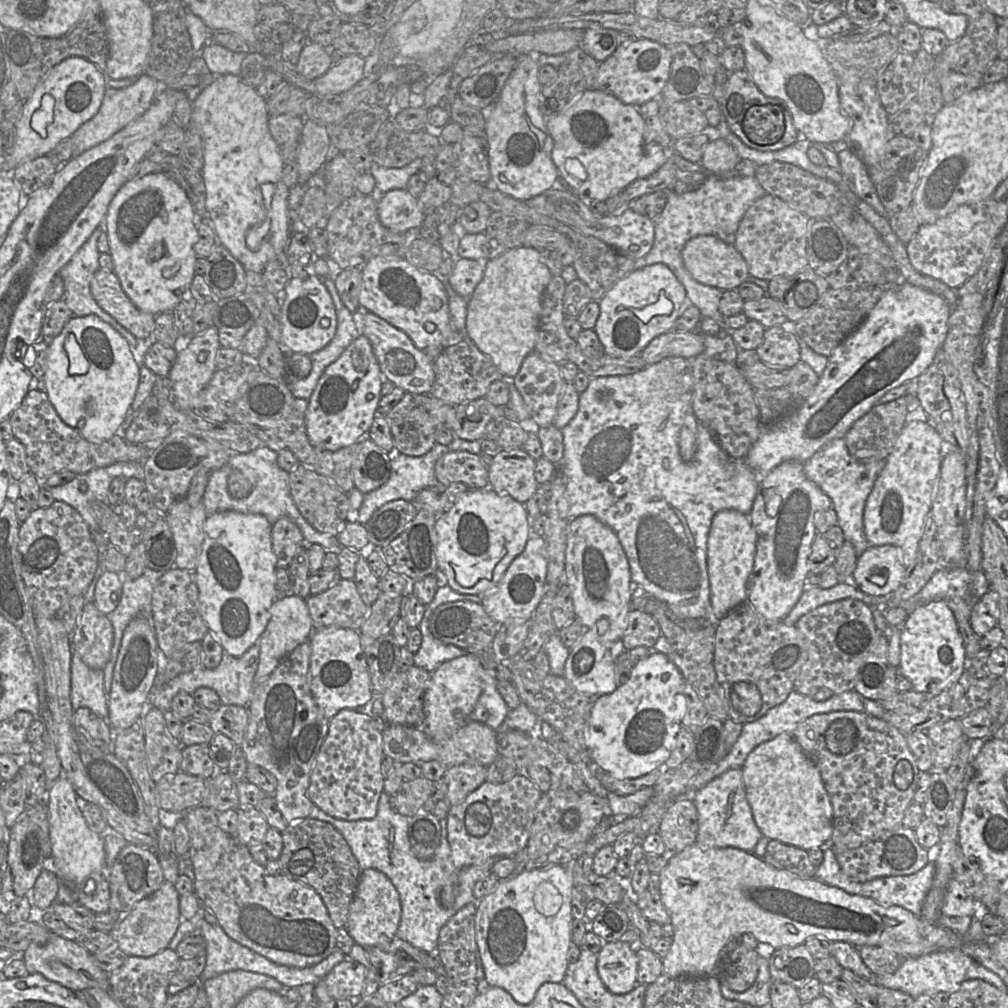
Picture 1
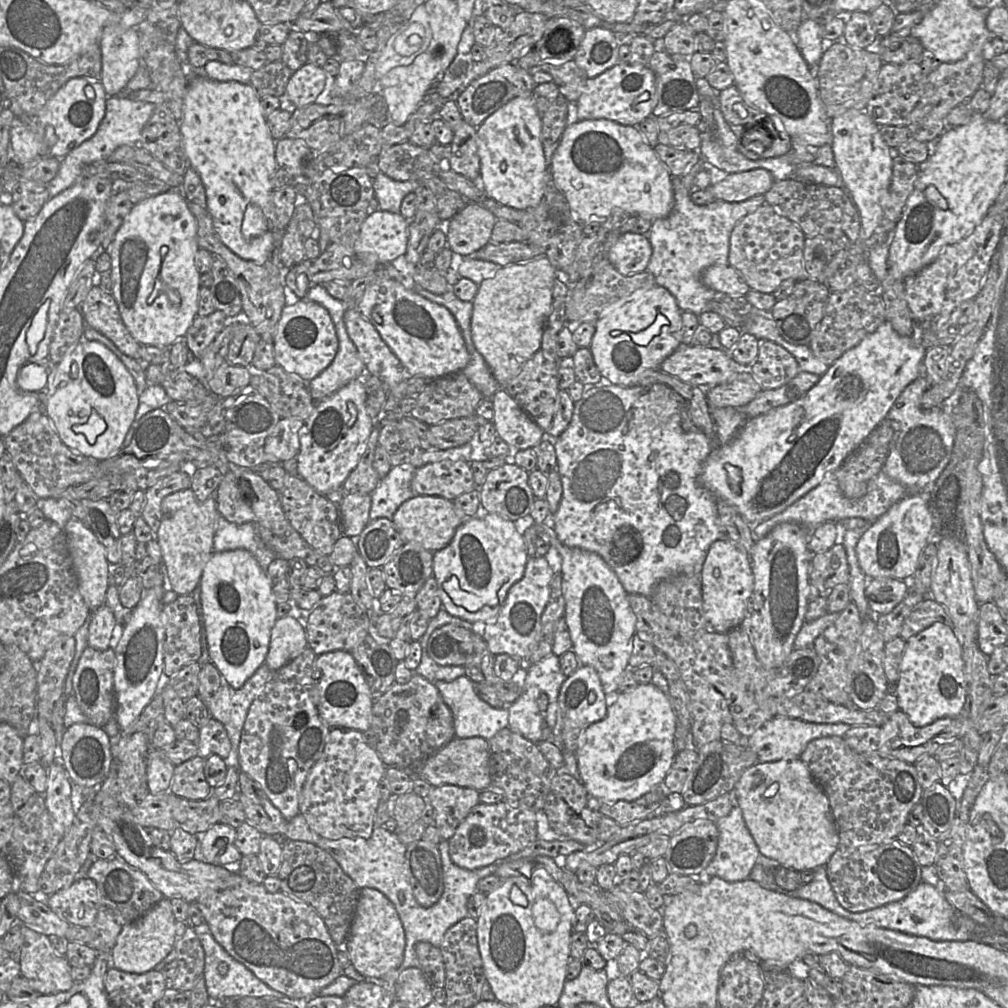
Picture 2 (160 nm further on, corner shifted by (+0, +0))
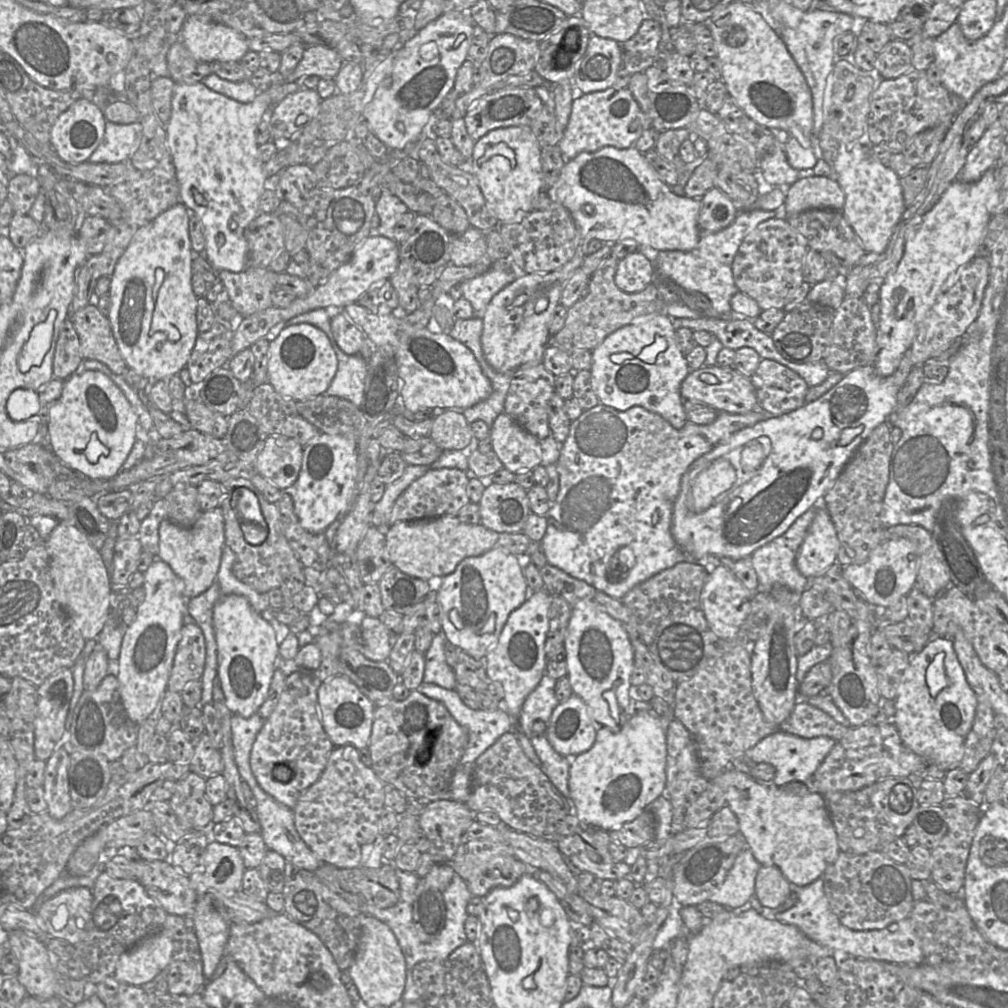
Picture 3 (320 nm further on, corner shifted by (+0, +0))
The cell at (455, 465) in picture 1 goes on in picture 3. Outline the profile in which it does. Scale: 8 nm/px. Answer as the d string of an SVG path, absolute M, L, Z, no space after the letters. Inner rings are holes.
M456 468L430 469L418 478L397 498L388 520L389 528L400 521L419 521L441 516L458 516L462 507L470 500L467 487L470 474Z

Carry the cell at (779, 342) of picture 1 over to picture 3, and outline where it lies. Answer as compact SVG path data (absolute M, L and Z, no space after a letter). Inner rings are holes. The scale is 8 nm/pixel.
M761 359L750 379L756 391L758 408L764 411L766 418L785 415L806 403L805 397L809 387L804 379L793 370L774 360Z

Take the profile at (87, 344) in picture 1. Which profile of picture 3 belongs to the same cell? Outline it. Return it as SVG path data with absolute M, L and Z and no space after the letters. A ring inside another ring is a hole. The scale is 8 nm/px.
M85 370L65 380L61 397L49 413L50 449L67 467L92 480L109 480L120 471L136 440L137 416L123 391L102 372Z

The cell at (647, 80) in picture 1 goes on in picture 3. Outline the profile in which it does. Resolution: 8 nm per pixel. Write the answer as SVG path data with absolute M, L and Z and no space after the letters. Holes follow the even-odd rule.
M610 87L573 99L569 121L558 145L565 162L581 152L595 152L606 146L627 149L634 146L643 130L650 128L650 123L650 104L647 117L629 88Z

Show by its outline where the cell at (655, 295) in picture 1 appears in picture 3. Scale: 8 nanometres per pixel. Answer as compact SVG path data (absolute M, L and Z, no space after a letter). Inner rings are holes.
M650 314L625 325L608 335L601 344L591 351L591 384L599 402L619 411L633 406L660 415L675 429L681 429L686 423L681 396L681 384L688 374L686 358L681 354L676 342L676 330L667 314Z

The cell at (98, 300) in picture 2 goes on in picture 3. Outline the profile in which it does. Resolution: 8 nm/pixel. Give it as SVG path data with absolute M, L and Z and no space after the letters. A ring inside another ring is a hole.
M94 303L70 314L80 341L82 360L96 360L106 365L114 374L128 372L114 339L110 322Z

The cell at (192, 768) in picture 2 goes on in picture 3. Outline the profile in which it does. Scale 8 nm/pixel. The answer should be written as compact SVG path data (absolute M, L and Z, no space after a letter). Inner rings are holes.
M189 771L176 781L169 803L184 829L197 830L212 837L213 806L206 797L205 778Z

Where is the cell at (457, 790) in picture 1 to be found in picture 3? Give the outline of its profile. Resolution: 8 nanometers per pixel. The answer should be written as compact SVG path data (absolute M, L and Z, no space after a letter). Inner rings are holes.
M452 799L430 801L419 818L430 841L434 863L451 863L462 836L476 818L465 803Z

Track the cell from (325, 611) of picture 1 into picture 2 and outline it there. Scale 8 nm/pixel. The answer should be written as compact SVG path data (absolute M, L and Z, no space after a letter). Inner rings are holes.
M335 591L322 597L311 609L306 633L308 645L317 656L337 650L350 652L366 679L375 701L380 699L396 683L395 674L399 661L388 644L389 640L374 639L370 635L370 622L370 611L357 604L350 592Z

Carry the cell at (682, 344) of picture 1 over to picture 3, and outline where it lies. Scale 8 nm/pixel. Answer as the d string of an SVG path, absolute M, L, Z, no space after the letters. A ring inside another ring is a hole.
M703 365L690 371L683 380L680 391L683 400L700 401L719 413L746 414L758 408L756 391L751 379L740 374L734 366Z

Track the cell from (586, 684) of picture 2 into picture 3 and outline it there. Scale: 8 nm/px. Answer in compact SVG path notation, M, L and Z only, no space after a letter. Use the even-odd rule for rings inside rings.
M573 694L567 701L554 709L547 729L547 739L556 752L569 759L592 748L596 739L598 724L592 719L586 703Z

